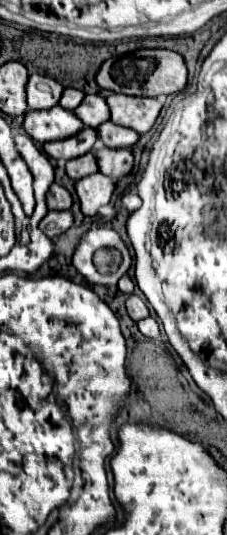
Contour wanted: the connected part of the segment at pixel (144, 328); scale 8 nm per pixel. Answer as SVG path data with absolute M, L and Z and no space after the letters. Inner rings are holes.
M145 317L145 319L137 321L137 327L149 339L157 339L159 337L159 325L157 325L157 321L153 317Z

